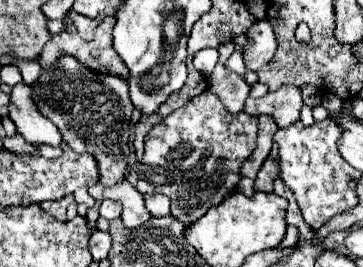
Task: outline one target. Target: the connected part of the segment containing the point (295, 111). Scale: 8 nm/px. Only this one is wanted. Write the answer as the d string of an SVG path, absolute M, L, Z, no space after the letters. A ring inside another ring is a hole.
M282 86L276 92L268 92L262 98L248 98L244 104L244 112L248 114L270 114L274 116L280 128L286 128L300 120L302 94L294 86Z

